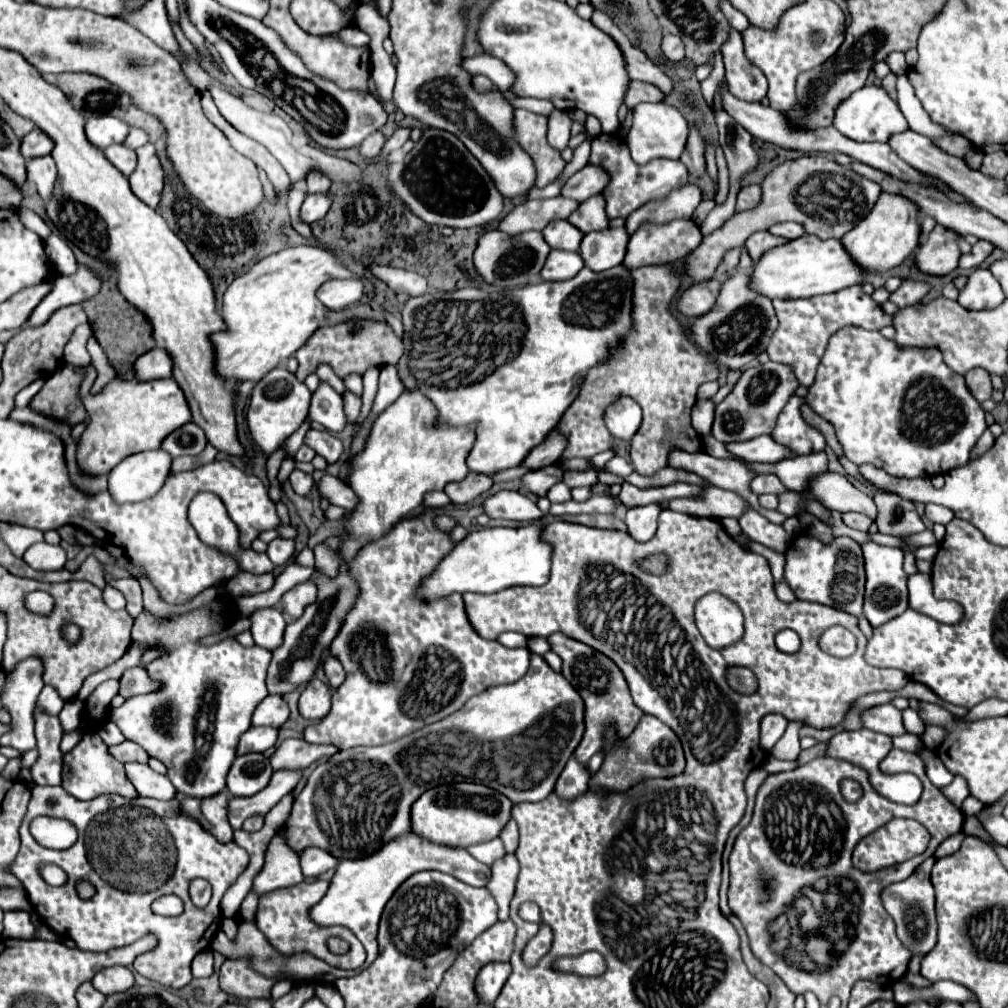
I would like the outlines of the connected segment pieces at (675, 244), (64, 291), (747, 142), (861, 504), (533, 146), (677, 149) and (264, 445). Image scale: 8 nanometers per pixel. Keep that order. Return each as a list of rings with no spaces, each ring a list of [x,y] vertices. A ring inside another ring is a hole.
[[[675,220],[675,222],[669,222],[667,226],[645,226],[643,230],[637,230],[635,236],[629,238],[623,266],[627,270],[635,270],[641,266],[651,266],[651,264],[681,262],[691,250],[695,250],[695,246],[701,242],[701,236],[703,234],[691,220]]]
[[[79,266],[79,270],[73,276],[57,276],[51,292],[37,304],[25,326],[45,324],[55,310],[59,310],[61,306],[81,304],[87,298],[93,298],[99,292],[99,288],[99,278],[85,266]]]
[[[711,106],[711,110],[719,126],[719,144],[725,152],[727,166],[729,166],[729,178],[731,178],[729,196],[735,196],[739,190],[739,178],[745,172],[751,172],[759,164],[757,152],[751,146],[753,136],[747,134],[747,130],[743,130],[743,126],[739,126],[723,108],[715,110]]]
[[[823,472],[813,476],[807,484],[807,492],[813,494],[825,508],[835,508],[839,512],[863,512],[875,518],[875,502],[871,496],[857,490],[845,476],[835,472]]]
[[[515,110],[517,142],[531,154],[537,168],[537,184],[547,186],[553,182],[566,162],[559,151],[549,147],[547,142],[547,118],[529,110]]]
[[[659,102],[659,104],[643,104],[633,110],[633,126],[631,126],[631,132],[625,138],[625,142],[631,150],[631,158],[637,164],[647,164],[653,158],[677,160],[685,148],[687,136],[689,136],[689,128],[687,128],[685,118],[681,116],[681,112],[673,106]]]
[[[285,368],[271,370],[265,378],[261,378],[251,394],[251,404],[247,410],[247,424],[251,430],[253,442],[263,450],[265,456],[273,454],[285,438],[289,438],[307,418],[309,412],[311,392],[303,382],[297,380],[295,374],[287,372]]]

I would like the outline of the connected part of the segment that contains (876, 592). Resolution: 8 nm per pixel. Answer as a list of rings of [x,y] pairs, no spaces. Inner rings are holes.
[[[867,542],[861,548],[865,554],[863,558],[865,558],[866,573],[863,616],[871,622],[871,626],[881,626],[907,610],[908,576],[903,572],[903,552],[899,548],[881,546],[875,542]]]

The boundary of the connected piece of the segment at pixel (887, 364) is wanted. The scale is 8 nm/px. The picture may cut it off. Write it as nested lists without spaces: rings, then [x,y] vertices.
[[[845,326],[829,340],[817,378],[807,394],[807,404],[837,430],[845,456],[861,466],[873,464],[897,478],[929,478],[969,462],[971,448],[987,430],[985,412],[961,374],[953,372],[935,348],[899,348],[877,330]]]

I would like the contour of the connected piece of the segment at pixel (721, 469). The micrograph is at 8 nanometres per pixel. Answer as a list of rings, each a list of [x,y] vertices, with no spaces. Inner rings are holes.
[[[673,450],[669,454],[669,466],[673,468],[683,468],[699,474],[713,486],[733,490],[741,494],[743,498],[749,498],[749,504],[761,515],[774,524],[782,525],[786,517],[777,510],[767,510],[760,506],[758,496],[749,490],[749,480],[755,476],[749,468],[735,460],[721,460],[713,458],[707,452],[683,452],[683,450]]]

